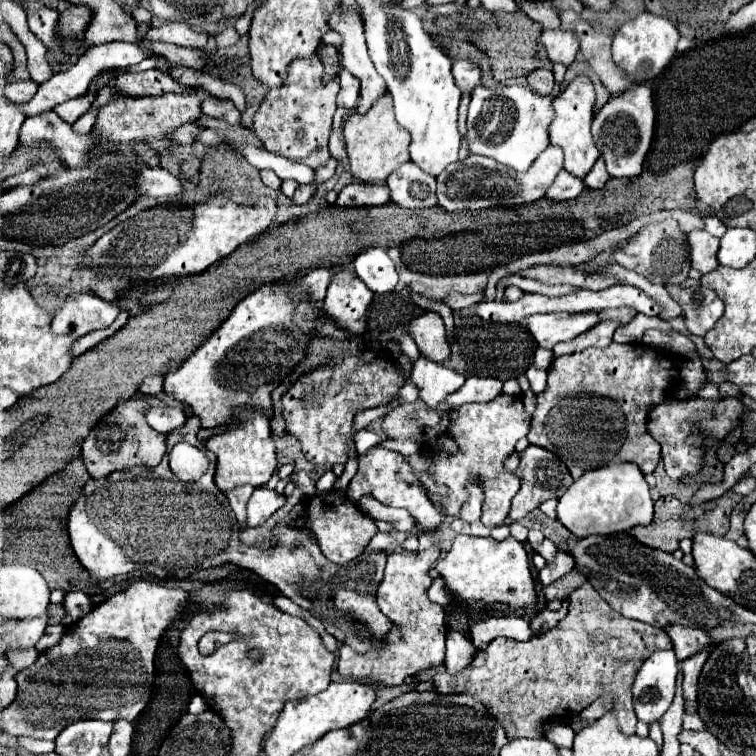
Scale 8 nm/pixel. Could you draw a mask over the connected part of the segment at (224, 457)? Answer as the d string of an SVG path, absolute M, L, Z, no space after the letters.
M239 408L235 412L235 422L231 430L211 436L205 442L207 450L211 450L217 456L217 470L215 470L215 484L221 492L227 492L241 484L251 484L255 488L267 484L271 474L277 468L277 456L275 456L275 442L269 428L269 420L261 410L253 408Z

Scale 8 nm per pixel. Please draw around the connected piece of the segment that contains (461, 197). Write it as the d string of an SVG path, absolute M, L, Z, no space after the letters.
M549 146L539 154L539 158L531 164L527 172L513 172L509 166L495 162L493 158L483 158L479 154L471 154L465 160L459 160L447 166L437 176L437 200L445 210L479 210L491 206L515 206L535 202L545 196L545 190L551 186L559 170L563 168L563 152L557 146Z

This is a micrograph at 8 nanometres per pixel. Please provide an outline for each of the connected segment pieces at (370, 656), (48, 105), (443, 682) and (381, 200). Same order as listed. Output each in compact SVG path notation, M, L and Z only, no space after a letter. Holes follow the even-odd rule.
M435 548L415 554L393 554L387 558L385 578L377 588L377 606L391 620L393 628L383 636L381 646L359 654L351 646L339 648L337 670L345 678L375 682L381 686L399 686L407 676L415 676L433 664L445 660L445 608L431 602L427 592L431 586L429 570L437 560Z
M141 40L139 44L129 44L129 42L109 42L109 44L101 44L101 46L91 46L83 56L79 56L79 62L69 66L69 70L65 72L57 72L53 74L53 78L49 78L47 82L43 82L37 90L37 94L23 104L23 112L27 116L33 116L33 114L41 114L41 112L47 112L47 110L53 110L57 104L69 100L69 98L77 98L81 94L85 94L89 82L103 70L107 68L125 68L125 66L133 66L133 64L139 64L143 58L147 58L147 50L149 50L149 44L147 40Z
M585 582L579 586L571 596L569 596L569 612L567 616L551 630L543 634L535 634L527 642L517 642L511 638L499 636L489 642L485 650L479 650L471 662L471 666L463 668L459 674L447 674L439 672L433 676L433 686L437 694L473 694L485 702L489 712L503 724L507 738L541 738L543 724L545 720L559 720L567 718L567 714L579 714L583 708L587 708L593 700L599 696L611 692L615 700L615 714L617 720L627 720L627 726L621 726L625 734L635 734L635 712L633 712L633 694L631 694L631 684L635 672L639 672L639 666L645 662L645 658L659 648L671 648L669 636L651 624L643 624L639 620L629 620L615 612L601 596L599 592ZM601 642L611 642L611 648L605 650Z
M351 182L339 192L337 206L383 206L391 202L391 192L387 190L387 184L361 184Z

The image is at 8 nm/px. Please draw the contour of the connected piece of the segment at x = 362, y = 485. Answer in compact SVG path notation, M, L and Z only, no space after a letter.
M371 448L365 456L359 456L359 470L347 486L347 496L353 502L357 502L363 494L373 496L387 506L399 506L399 508L409 510L411 516L417 522L417 528L421 528L423 532L437 530L437 526L445 520L445 516L437 508L433 508L433 504L429 502L427 492L417 482L417 478L413 476L411 466L403 460L403 456L397 454L397 452L385 450L385 448Z

